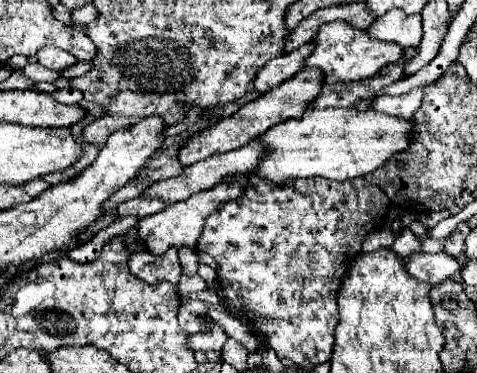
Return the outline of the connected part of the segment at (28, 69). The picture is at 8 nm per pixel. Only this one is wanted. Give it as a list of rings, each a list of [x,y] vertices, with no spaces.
[[[29,62],[25,68],[23,68],[23,74],[35,82],[55,82],[57,78],[61,78],[59,72],[55,70],[49,70],[37,62]]]

